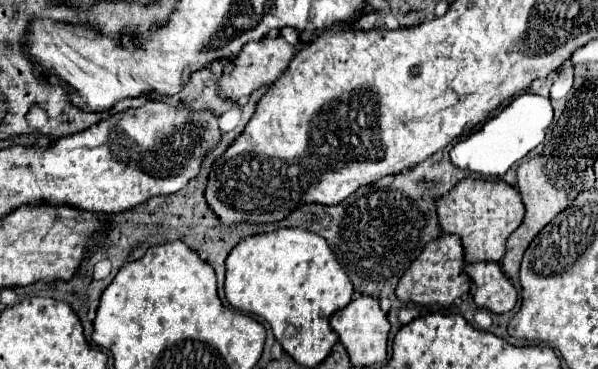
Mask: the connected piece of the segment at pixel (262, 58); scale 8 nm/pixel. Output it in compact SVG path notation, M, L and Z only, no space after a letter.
M277 35L265 37L257 43L251 41L249 45L243 45L241 53L231 61L233 69L229 73L223 71L223 75L219 77L219 97L229 101L239 101L241 97L251 95L261 85L271 85L287 69L295 53L297 53L297 47L289 45L283 37L277 37Z

